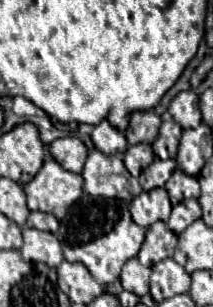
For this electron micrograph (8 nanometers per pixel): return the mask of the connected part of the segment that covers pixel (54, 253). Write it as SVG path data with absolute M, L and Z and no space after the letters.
M25 228L21 256L27 262L43 262L43 264L55 268L63 260L63 250L61 250L59 240L51 232Z

